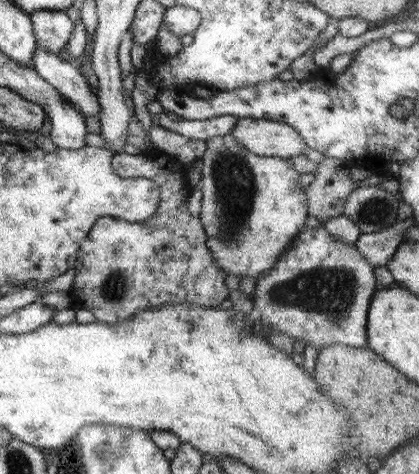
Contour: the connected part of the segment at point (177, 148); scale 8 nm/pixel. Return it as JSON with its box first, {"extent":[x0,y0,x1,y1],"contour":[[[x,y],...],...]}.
{"extent":[148,122,207,166],"contour":[[[156,122],[153,123],[148,134],[154,147],[173,156],[185,166],[200,159],[207,147],[204,140],[189,139],[184,135],[165,129]]]}

